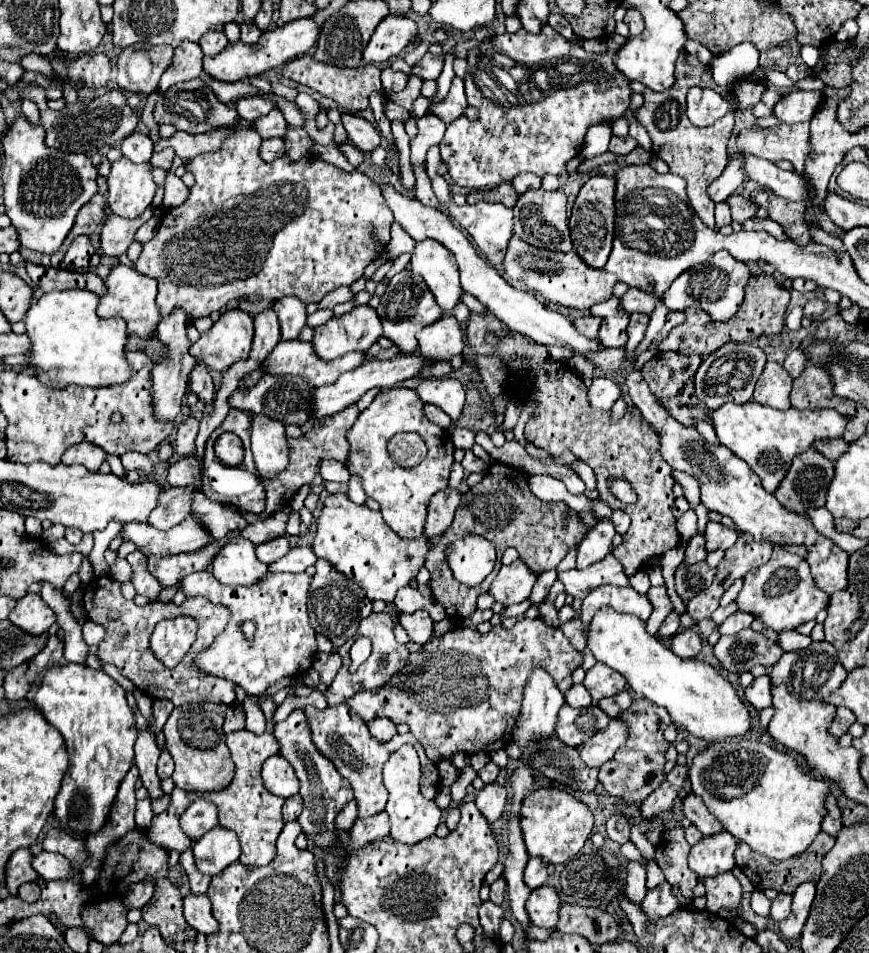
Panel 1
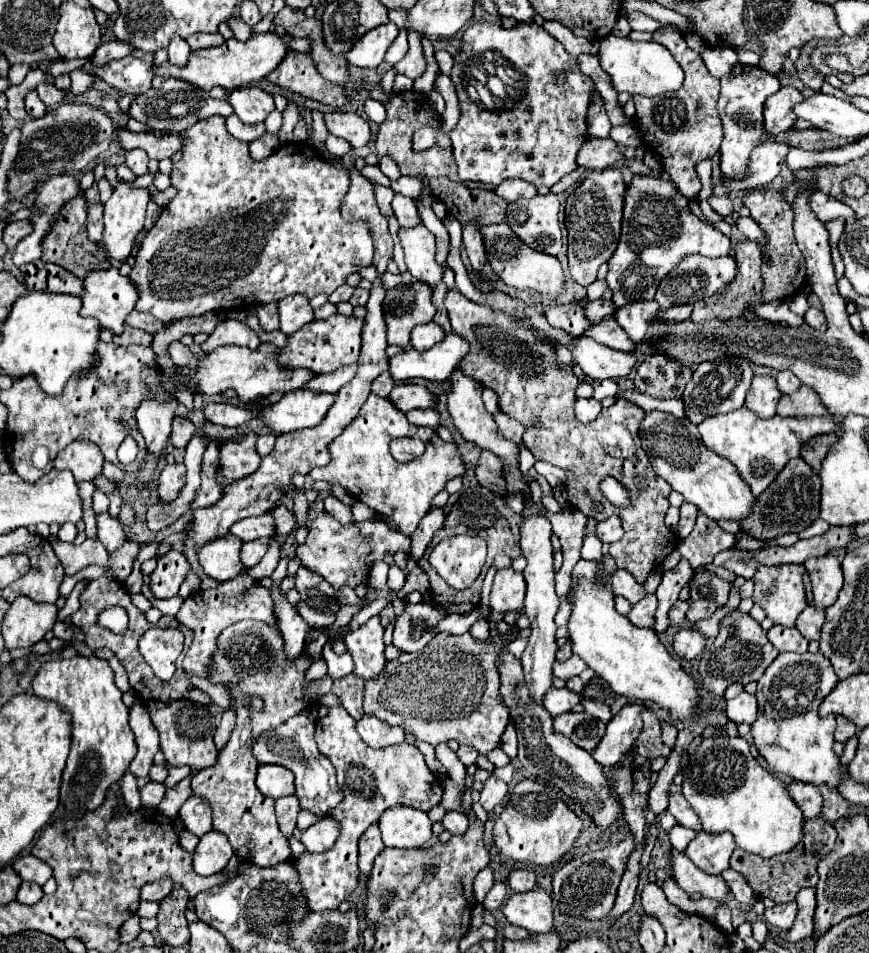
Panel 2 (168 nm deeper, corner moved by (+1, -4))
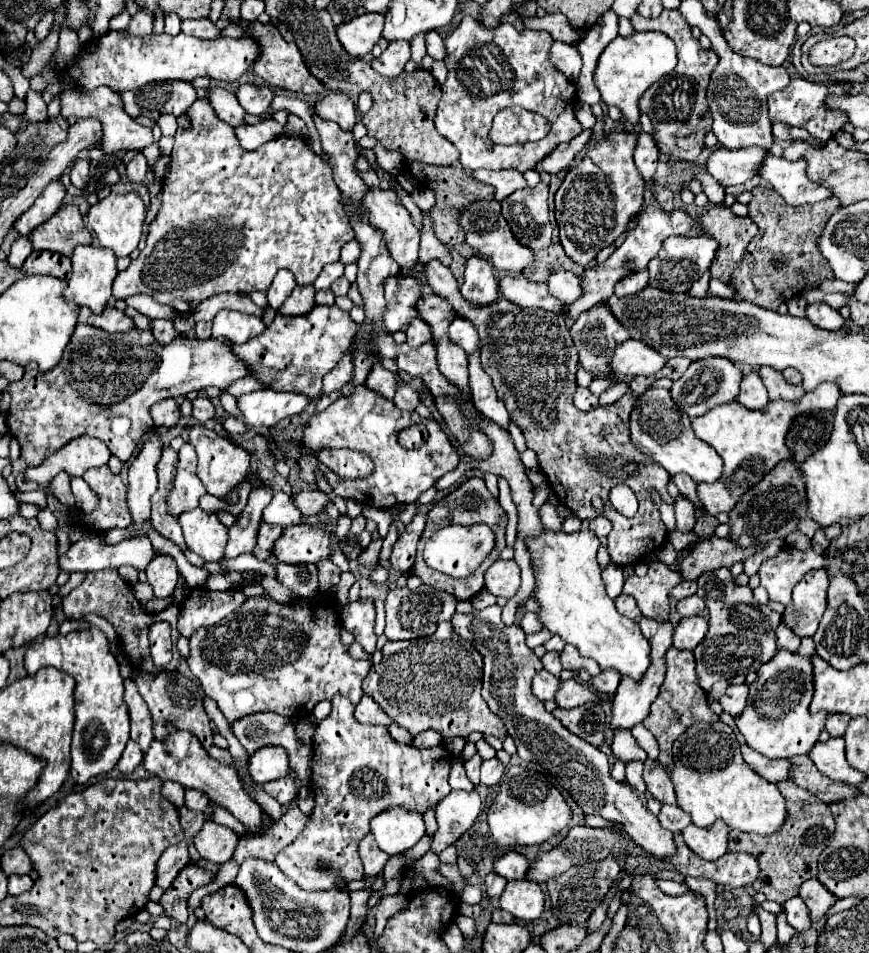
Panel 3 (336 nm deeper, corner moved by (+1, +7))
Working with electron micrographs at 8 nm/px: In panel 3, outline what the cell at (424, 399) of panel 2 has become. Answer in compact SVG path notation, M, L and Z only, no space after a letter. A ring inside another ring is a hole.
M376 362L376 364L370 368L364 386L370 388L370 390L374 390L374 392L378 392L378 394L384 396L384 398L392 398L392 396L396 394L396 382L398 382L398 380L396 380L396 374L384 370L382 364Z

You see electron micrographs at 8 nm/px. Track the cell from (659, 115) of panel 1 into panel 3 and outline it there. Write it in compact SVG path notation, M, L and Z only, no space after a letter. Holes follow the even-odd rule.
M664 10L658 18L644 18L640 14L634 14L632 26L636 32L648 32L648 30L664 32L678 46L676 68L668 76L654 82L644 92L644 96L638 102L638 108L640 112L650 116L656 130L660 152L690 162L698 158L698 154L702 152L704 136L712 128L712 116L708 112L708 102L706 102L706 88L708 88L708 76L716 66L716 54L712 50L700 48L700 42L692 36L690 24L678 10Z

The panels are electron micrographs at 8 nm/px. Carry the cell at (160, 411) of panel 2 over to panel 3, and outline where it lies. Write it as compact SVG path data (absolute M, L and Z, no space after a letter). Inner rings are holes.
M148 430L142 452L136 456L128 470L128 494L126 504L132 516L132 524L150 520L150 498L158 488L156 480L156 460L160 460L162 444L156 430Z

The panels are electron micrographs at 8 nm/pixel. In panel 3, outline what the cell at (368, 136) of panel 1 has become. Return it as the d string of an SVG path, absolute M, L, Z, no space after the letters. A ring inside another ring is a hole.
M330 92L330 96L320 98L314 104L316 112L324 118L324 120L332 120L336 122L340 128L352 130L356 124L356 106L354 102L346 96L346 94L334 94Z

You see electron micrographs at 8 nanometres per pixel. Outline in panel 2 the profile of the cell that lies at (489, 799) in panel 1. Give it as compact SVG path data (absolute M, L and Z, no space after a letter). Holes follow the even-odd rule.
M490 775L488 783L484 783L484 789L480 791L480 805L486 809L486 813L492 813L494 807L500 805L506 795L508 795L508 785L496 775Z

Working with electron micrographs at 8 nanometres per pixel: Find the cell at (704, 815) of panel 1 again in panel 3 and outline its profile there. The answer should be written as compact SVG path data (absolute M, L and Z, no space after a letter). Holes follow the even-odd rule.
M644 760L644 782L648 792L662 804L676 804L676 794L666 770L656 760Z

